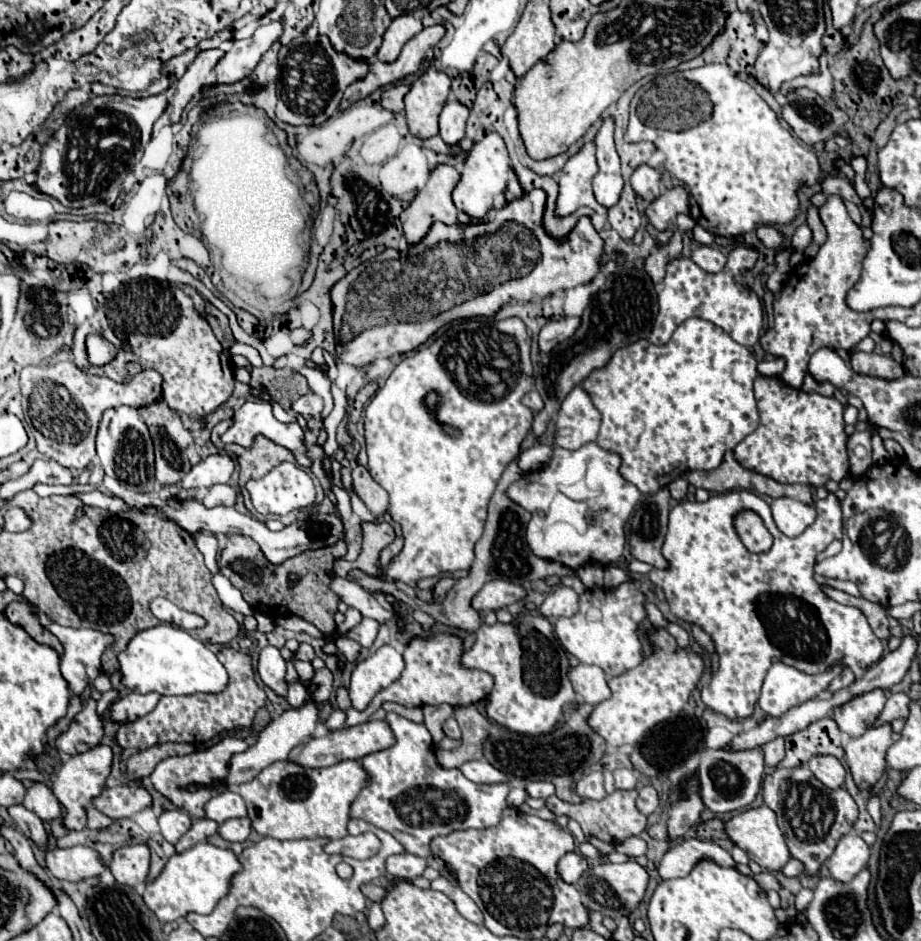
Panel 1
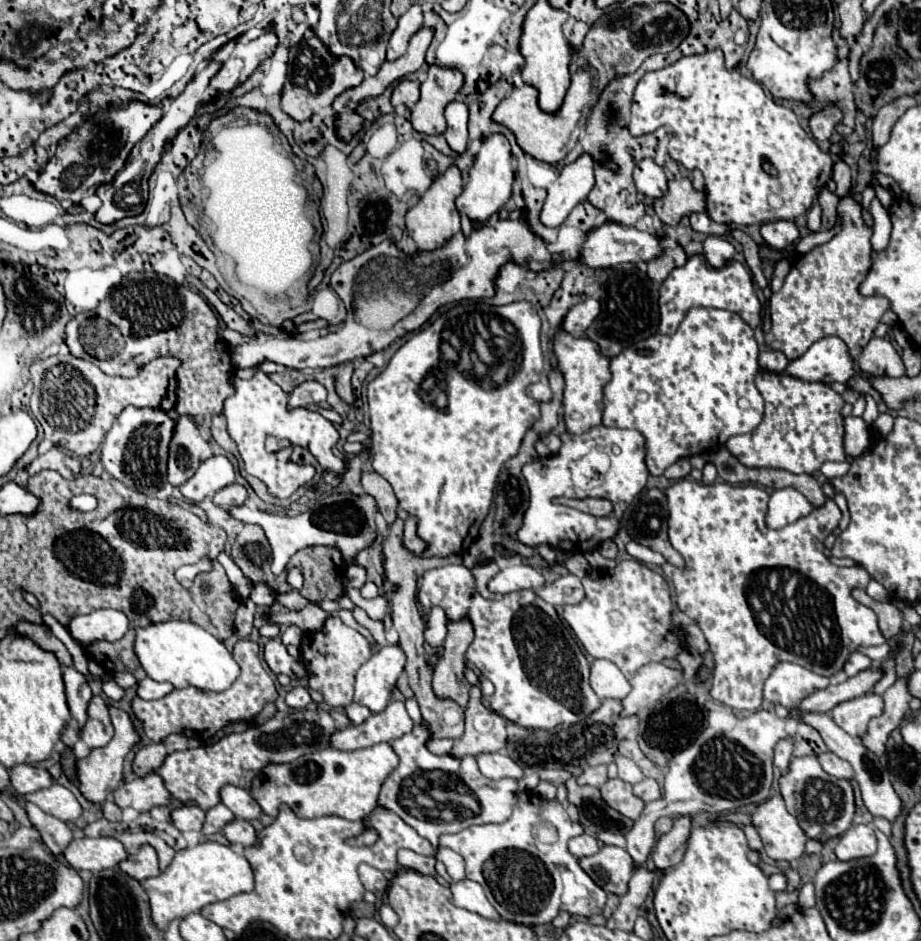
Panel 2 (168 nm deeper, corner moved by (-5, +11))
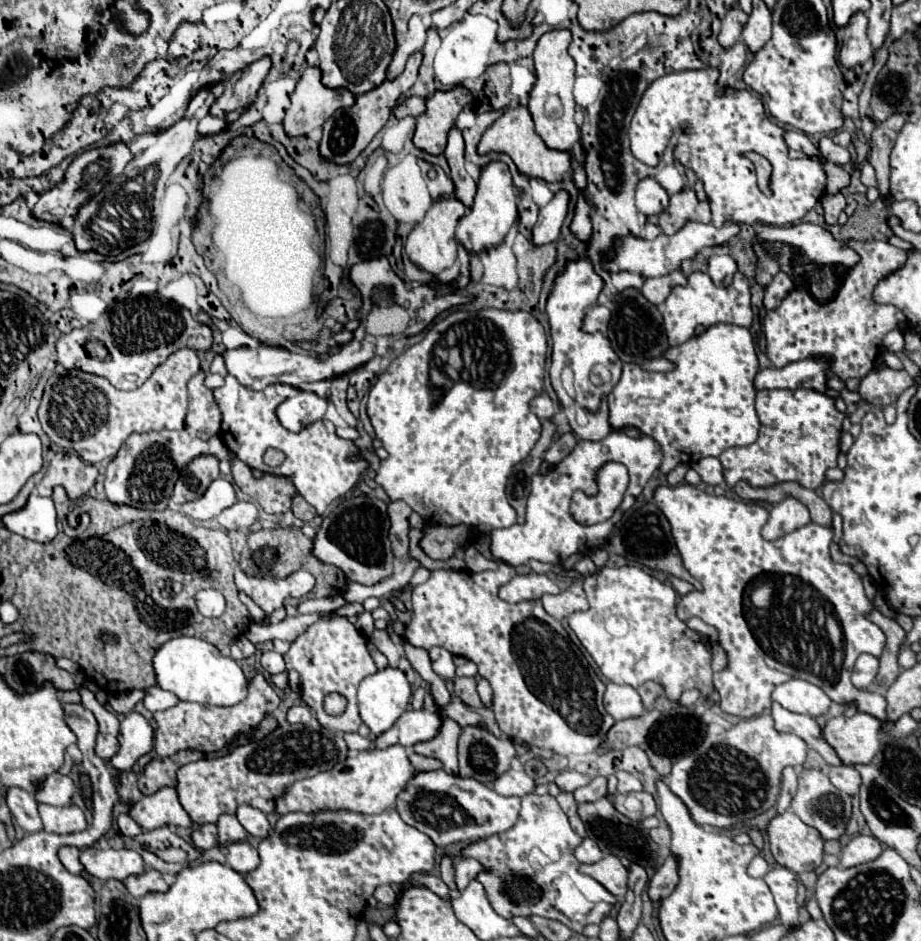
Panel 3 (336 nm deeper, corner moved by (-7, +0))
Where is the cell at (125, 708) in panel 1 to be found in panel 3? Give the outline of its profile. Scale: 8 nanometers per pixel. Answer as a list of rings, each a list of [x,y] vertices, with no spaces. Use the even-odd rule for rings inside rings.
[[[158,685],[150,687],[150,689],[146,691],[146,697],[144,697],[144,705],[146,705],[146,709],[152,711],[152,713],[154,713],[154,711],[170,709],[170,707],[174,707],[178,701],[180,701],[180,699],[178,699],[174,693],[164,691],[164,689],[160,689]]]

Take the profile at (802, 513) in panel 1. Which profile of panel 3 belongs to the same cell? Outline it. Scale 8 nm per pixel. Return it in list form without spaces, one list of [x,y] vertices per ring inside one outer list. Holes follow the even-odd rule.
[[[788,497],[770,509],[770,519],[762,529],[762,537],[768,541],[776,541],[782,535],[788,535],[808,523],[810,523],[810,513],[804,507],[804,503],[800,503],[794,497]]]

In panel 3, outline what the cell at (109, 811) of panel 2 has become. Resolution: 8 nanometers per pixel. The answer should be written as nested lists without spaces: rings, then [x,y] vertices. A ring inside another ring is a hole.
[[[118,815],[118,829],[122,835],[128,835],[128,837],[136,837],[142,833],[142,827],[130,817],[130,815]]]

